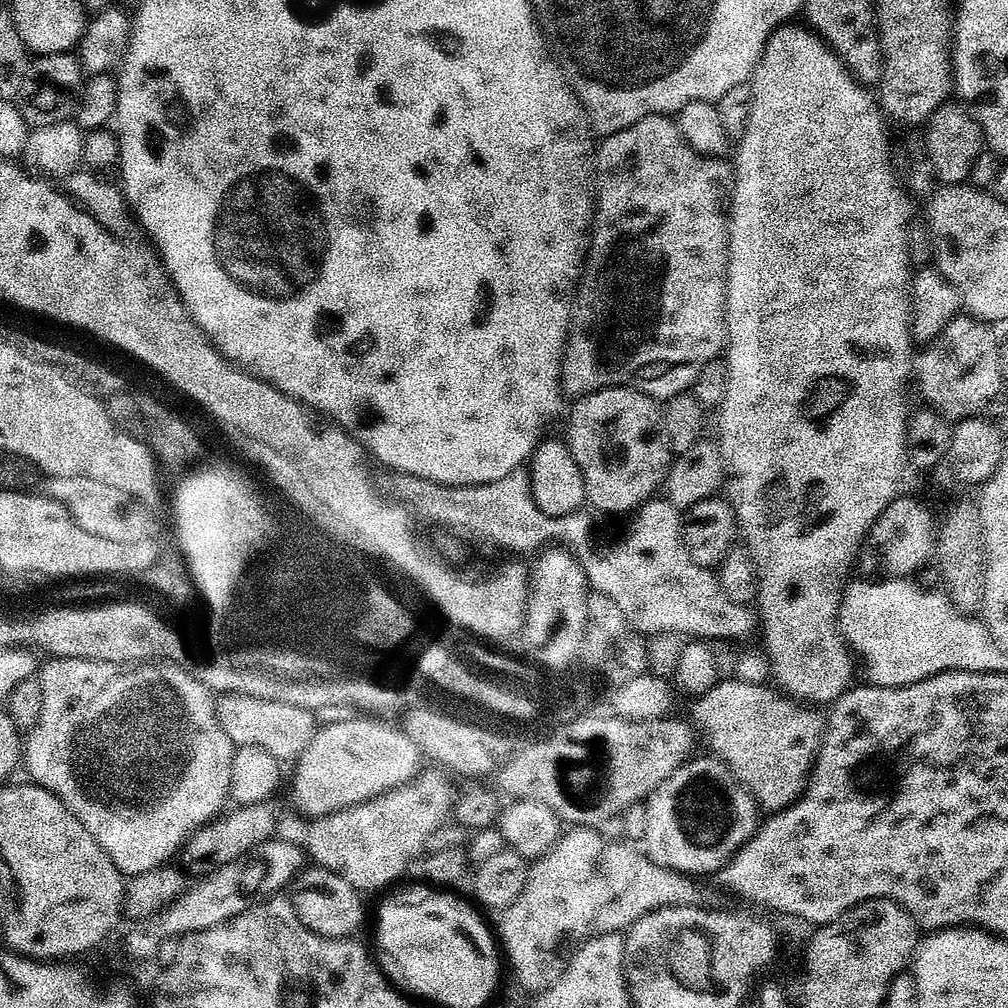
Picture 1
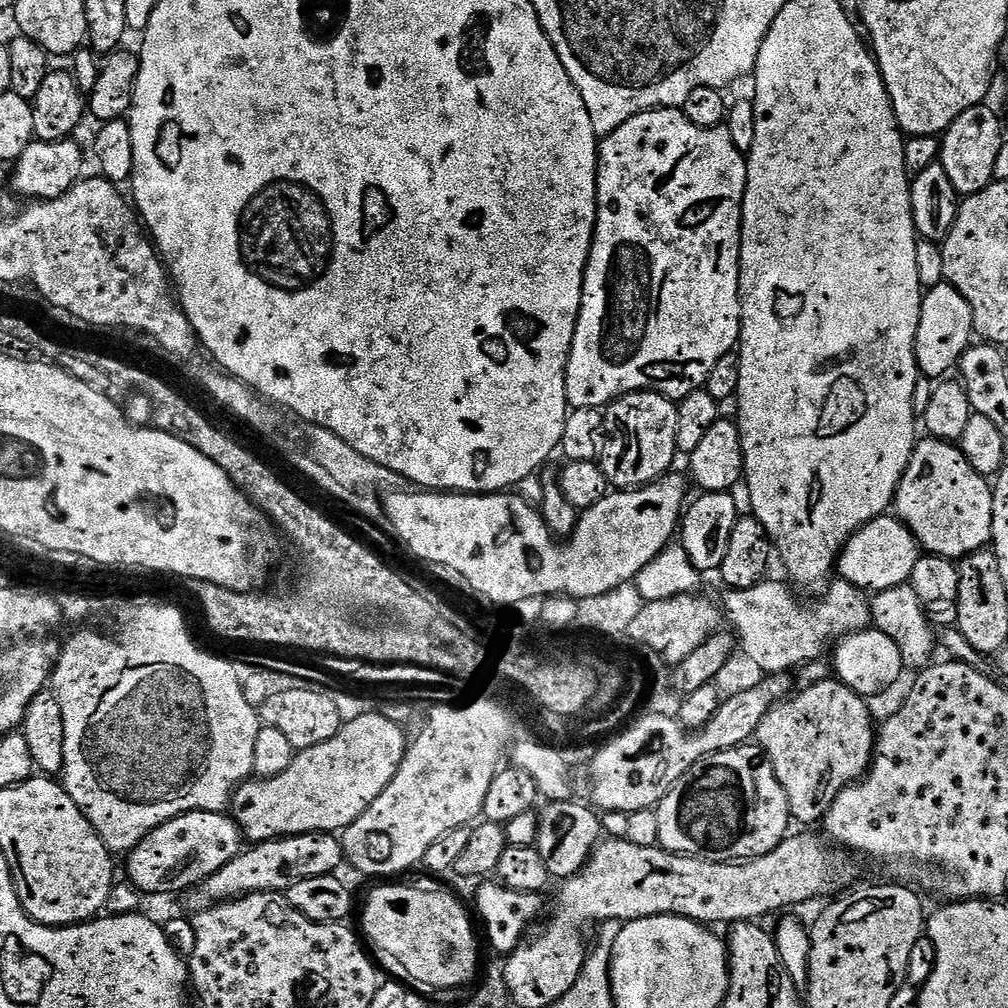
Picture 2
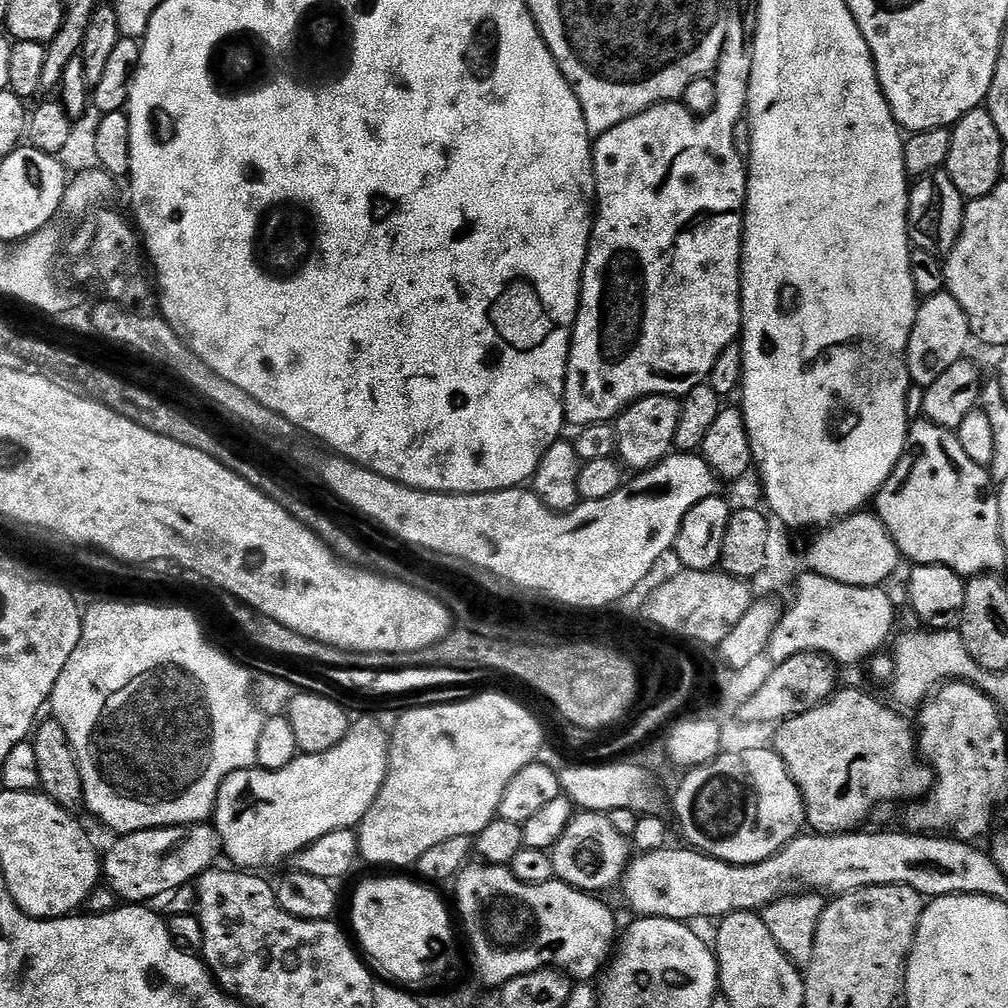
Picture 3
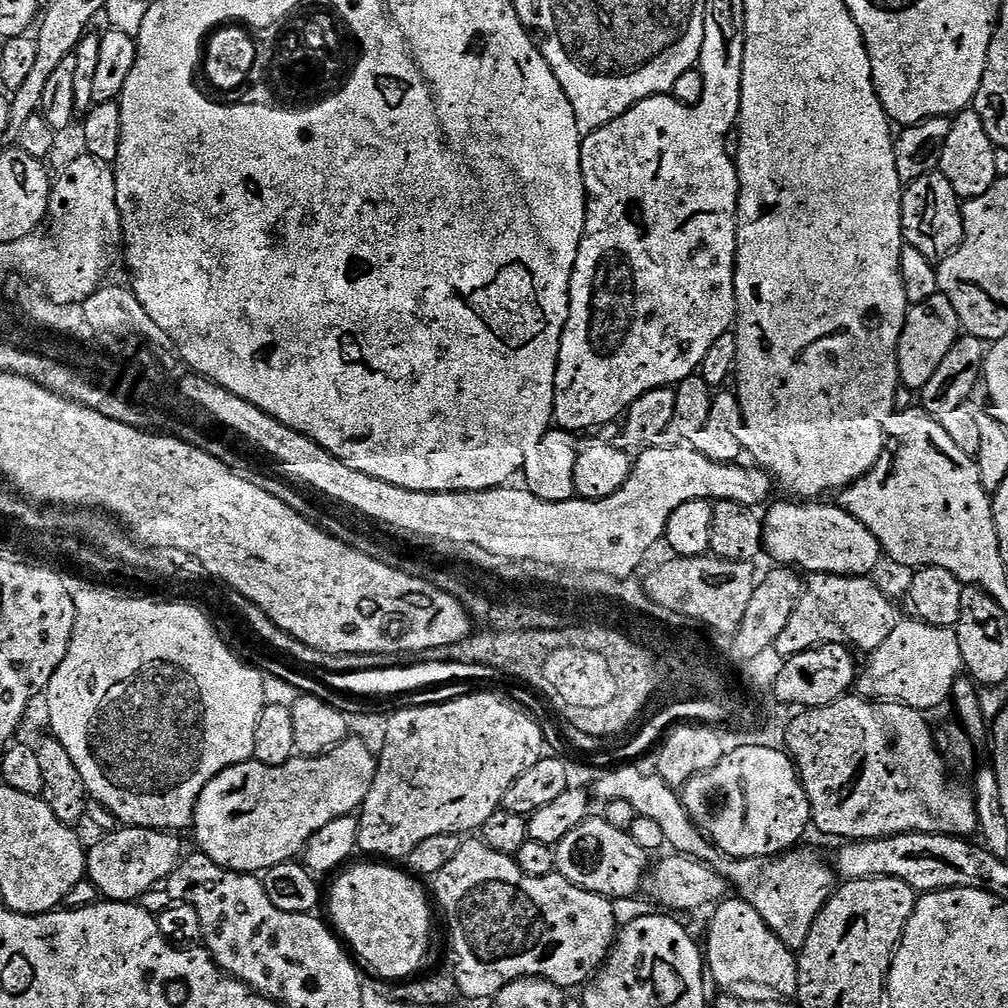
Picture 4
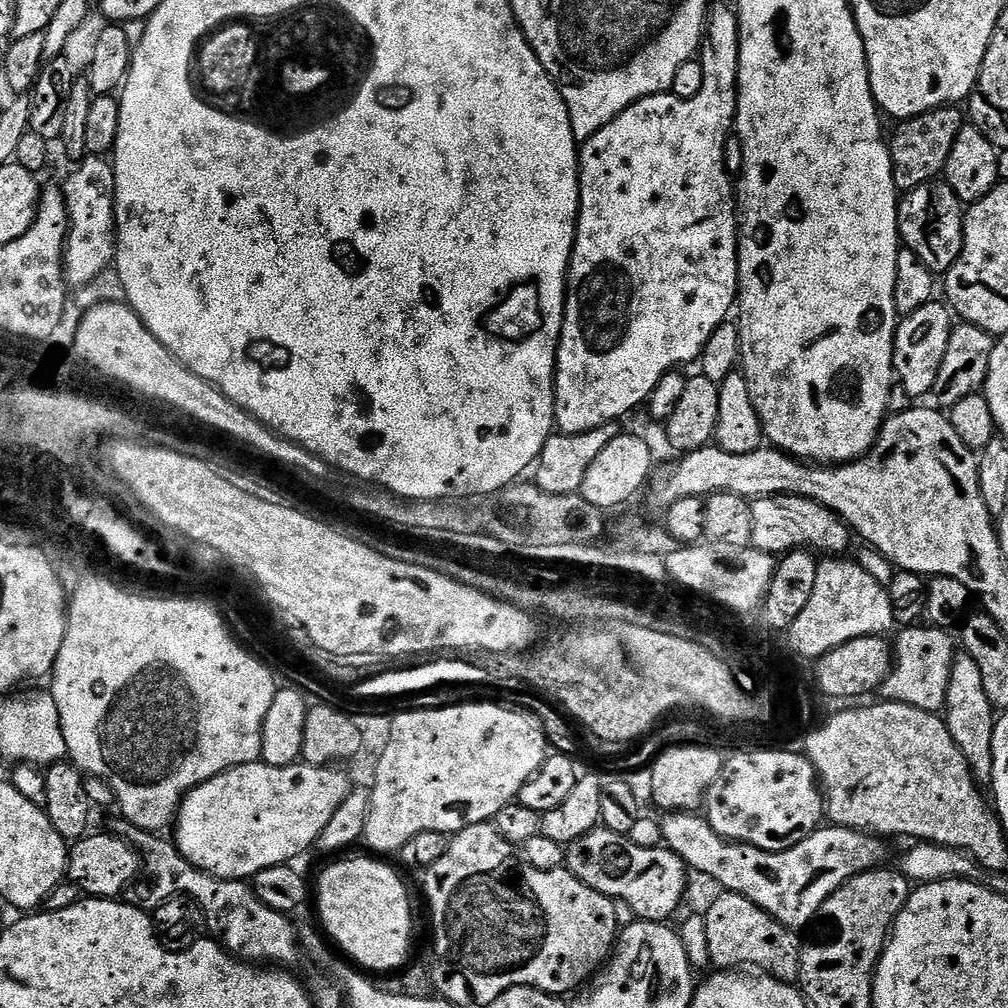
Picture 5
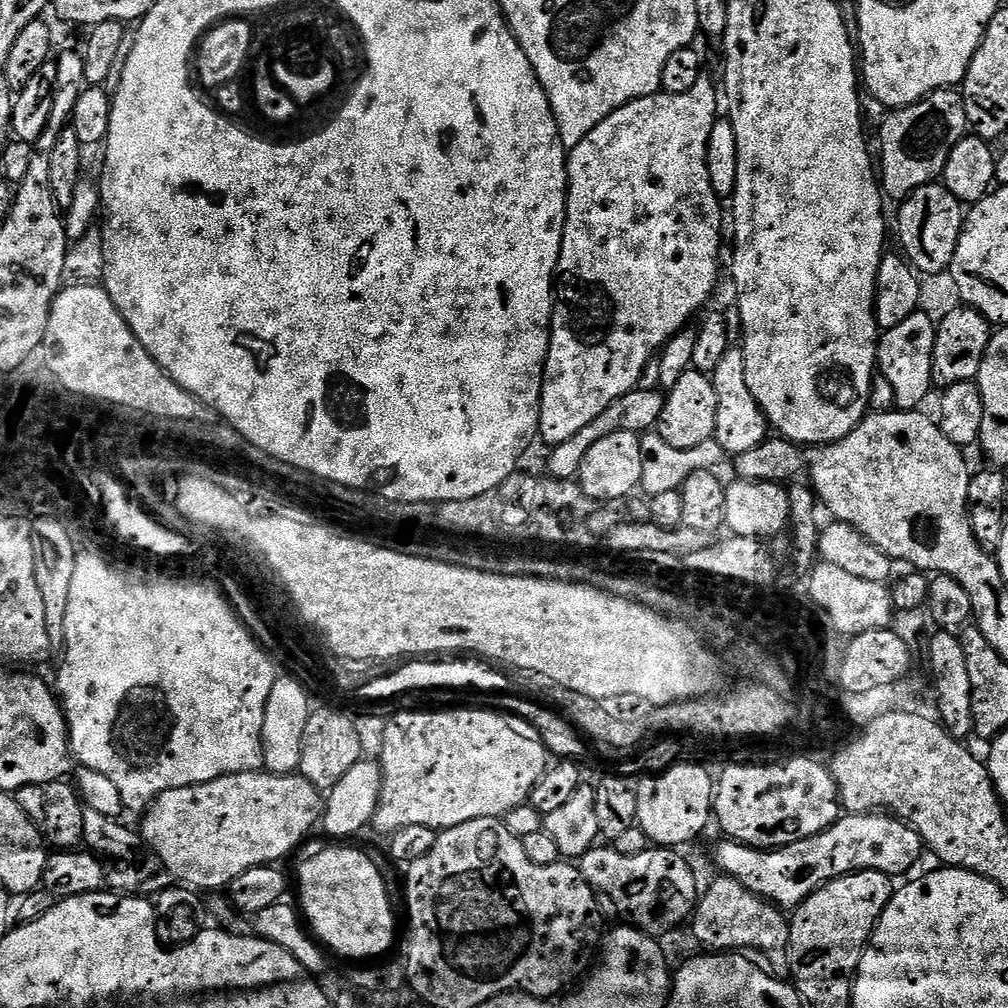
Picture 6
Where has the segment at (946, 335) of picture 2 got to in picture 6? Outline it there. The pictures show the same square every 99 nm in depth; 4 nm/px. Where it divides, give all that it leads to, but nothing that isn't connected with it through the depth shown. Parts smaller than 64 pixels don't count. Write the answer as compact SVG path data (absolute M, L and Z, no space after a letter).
M918 310L910 314L910 318L898 322L898 326L887 329L878 341L878 372L894 385L894 398L899 411L917 411L921 407L920 403L927 398L928 391L933 391L932 367L934 366L937 325L937 321L928 312Z

